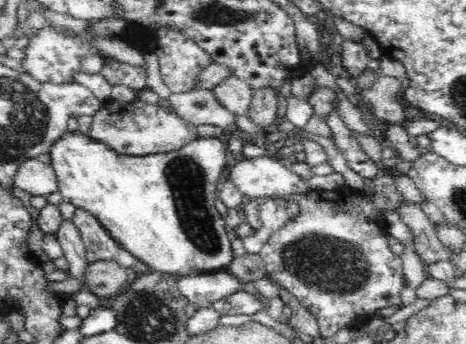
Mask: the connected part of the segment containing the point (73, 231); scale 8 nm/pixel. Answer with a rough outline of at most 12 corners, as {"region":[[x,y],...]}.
{"region":[[72,220],[56,231],[70,277],[84,284],[84,243]]}

